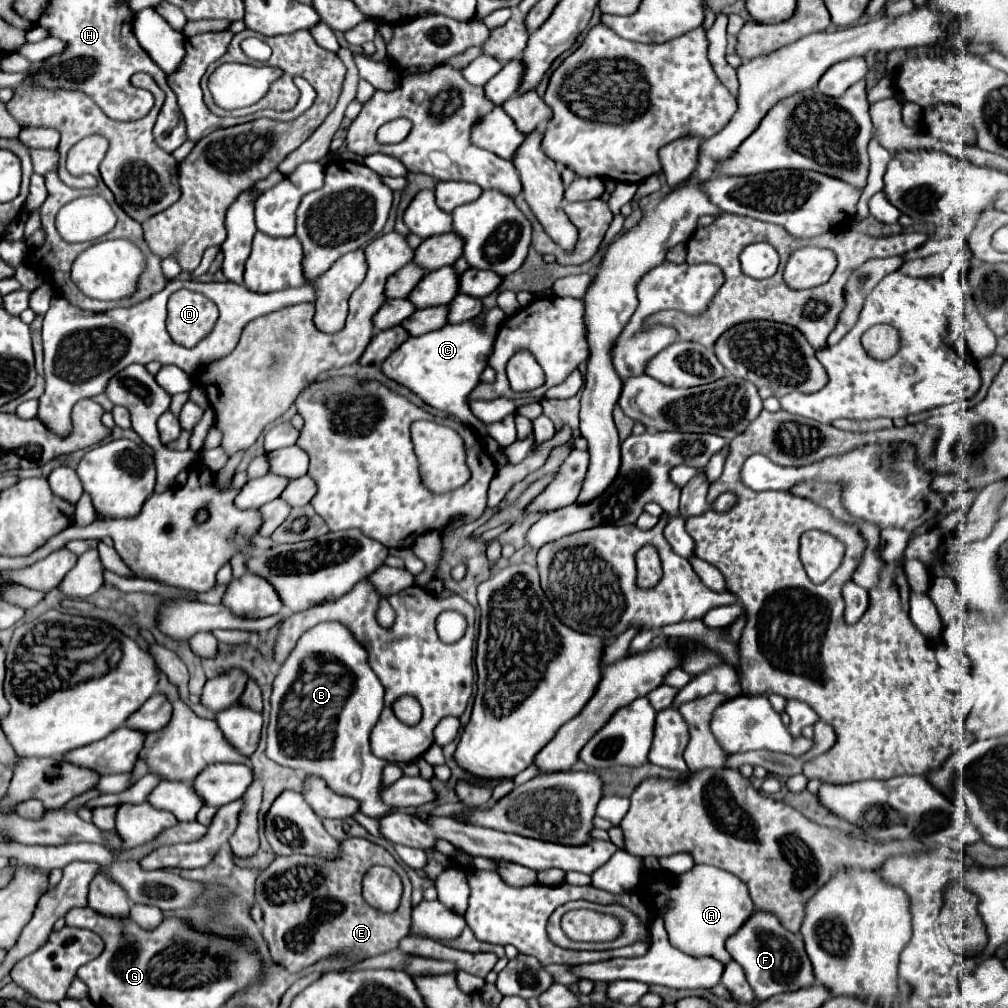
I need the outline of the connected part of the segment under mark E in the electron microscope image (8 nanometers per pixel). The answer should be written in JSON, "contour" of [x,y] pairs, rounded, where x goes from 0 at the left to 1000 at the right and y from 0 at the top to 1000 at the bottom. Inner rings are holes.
{"contour":[[[354,830],[338,836],[338,850],[334,854],[303,848],[273,850],[273,854],[255,870],[253,892],[261,902],[261,932],[267,938],[269,949],[289,965],[332,945],[372,949],[392,941],[396,934],[406,928],[410,902],[408,876],[400,860],[380,840]],[[370,858],[388,860],[400,874],[400,890],[396,902],[390,906],[366,900],[358,888],[360,868]]]}

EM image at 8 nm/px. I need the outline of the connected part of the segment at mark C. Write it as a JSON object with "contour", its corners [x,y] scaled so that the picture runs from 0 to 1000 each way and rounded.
{"contour":[[[495,305],[483,307],[477,318],[479,320],[467,316],[467,318],[459,318],[457,322],[441,322],[441,326],[426,328],[416,334],[406,334],[390,352],[386,352],[386,356],[382,356],[380,370],[392,376],[394,380],[406,384],[428,404],[451,412],[461,422],[469,424],[473,430],[489,434],[497,443],[505,443],[507,439],[513,438],[513,428],[509,420],[511,410],[507,410],[499,418],[481,422],[467,410],[463,402],[463,392],[475,382],[475,374],[483,364],[483,356],[489,348],[493,326],[501,318],[501,311]]]}

